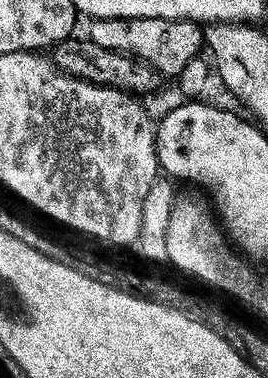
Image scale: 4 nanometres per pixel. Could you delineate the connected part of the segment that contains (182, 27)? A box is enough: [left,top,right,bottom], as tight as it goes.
[85,18,204,78]

